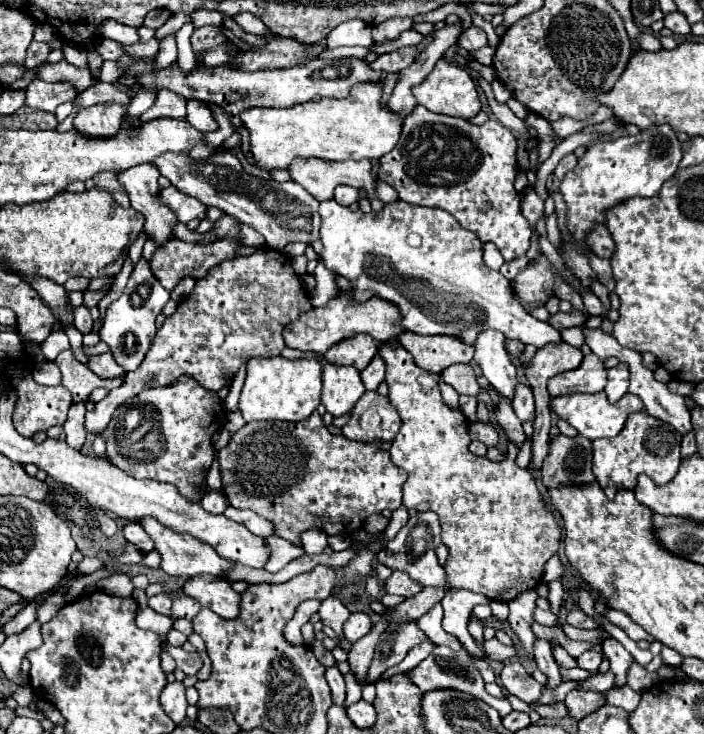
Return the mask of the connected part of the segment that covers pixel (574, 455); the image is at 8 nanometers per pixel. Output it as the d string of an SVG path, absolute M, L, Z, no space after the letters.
M556 435L550 439L550 451L540 469L542 483L550 487L578 485L594 481L592 473L592 441L576 435Z

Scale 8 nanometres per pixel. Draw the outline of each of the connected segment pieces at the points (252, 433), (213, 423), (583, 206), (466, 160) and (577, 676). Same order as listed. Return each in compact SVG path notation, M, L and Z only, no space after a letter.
M314 411L308 419L298 421L298 423L286 423L286 421L254 421L254 423L246 423L240 431L236 431L230 439L230 443L218 451L220 457L220 471L222 471L222 489L230 501L232 507L236 509L252 509L256 511L260 517L268 519L274 525L274 535L282 537L298 547L302 547L300 535L308 529L318 529L324 531L328 537L330 535L352 535L356 531L360 531L366 523L366 519L374 513L382 513L382 511L396 511L402 503L402 485L406 481L406 473L402 469L398 469L392 461L390 461L390 453L384 451L382 441L372 441L372 443L358 443L358 441L350 441L342 435L332 435L326 425L322 423L322 417L318 415L318 411Z
M180 377L168 387L142 391L136 397L132 397L128 403L132 405L120 405L114 411L110 425L100 433L100 437L106 441L106 457L110 459L110 463L130 473L134 479L156 479L156 481L174 483L186 499L200 501L206 487L208 467L214 459L212 435L218 433L218 429L226 421L226 409L218 393L204 389L192 377Z
M652 125L634 137L626 135L626 137L610 139L610 141L598 141L592 147L588 147L584 157L578 159L576 169L568 171L560 183L560 193L564 195L564 201L568 205L568 229L574 237L574 241L584 245L584 237L592 229L594 221L604 223L602 211L606 211L608 207L614 207L628 197L636 197L636 195L652 197L652 195L656 195L660 191L662 183L668 181L678 171L680 159L682 159L682 143L678 141L676 131L670 125Z
M418 105L410 115L406 115L398 145L390 153L380 157L378 179L392 185L398 191L400 201L446 209L464 229L476 233L482 243L494 243L504 261L514 261L526 255L532 237L532 229L520 213L520 195L514 191L518 167L516 147L518 141L514 133L496 119L488 119L484 125L474 125L464 119L432 113L426 107Z
M576 666L575 668L572 669L567 669L566 671L561 673L562 681L567 682L567 681L575 681L575 680L584 680L589 677L592 677L596 673L592 674L589 673L586 670L583 670Z

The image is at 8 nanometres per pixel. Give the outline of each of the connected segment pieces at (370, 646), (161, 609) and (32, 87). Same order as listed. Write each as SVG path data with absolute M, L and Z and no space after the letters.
M378 619L372 627L372 631L368 635L364 635L362 639L358 639L356 643L352 643L352 649L348 651L348 663L350 663L350 669L352 669L352 675L356 677L358 685L364 687L368 685L366 681L366 673L370 669L370 661L374 657L374 647L378 643L378 637L380 633L386 629L386 623L382 619Z
M160 593L160 595L154 595L154 597L150 597L150 601L148 601L148 607L152 607L156 613L162 613L162 615L170 615L172 599L170 599L168 595Z
M32 79L26 87L26 105L32 109L42 109L54 113L60 103L74 101L76 89L66 83L46 83L40 79Z

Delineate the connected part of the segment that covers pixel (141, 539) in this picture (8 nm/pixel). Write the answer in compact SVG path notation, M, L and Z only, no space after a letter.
M128 523L124 527L124 537L126 541L134 543L142 553L150 553L154 549L154 541L150 541L148 533L142 529L140 523Z

